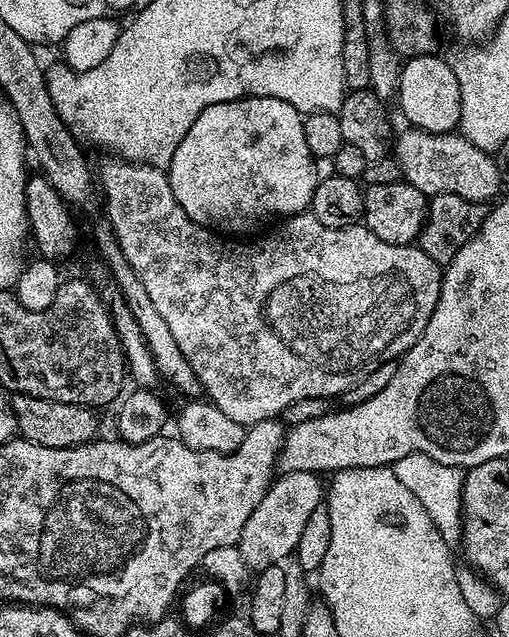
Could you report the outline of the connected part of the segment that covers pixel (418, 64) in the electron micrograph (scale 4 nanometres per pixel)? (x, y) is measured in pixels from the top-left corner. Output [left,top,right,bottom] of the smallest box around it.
[398,53,460,134]

